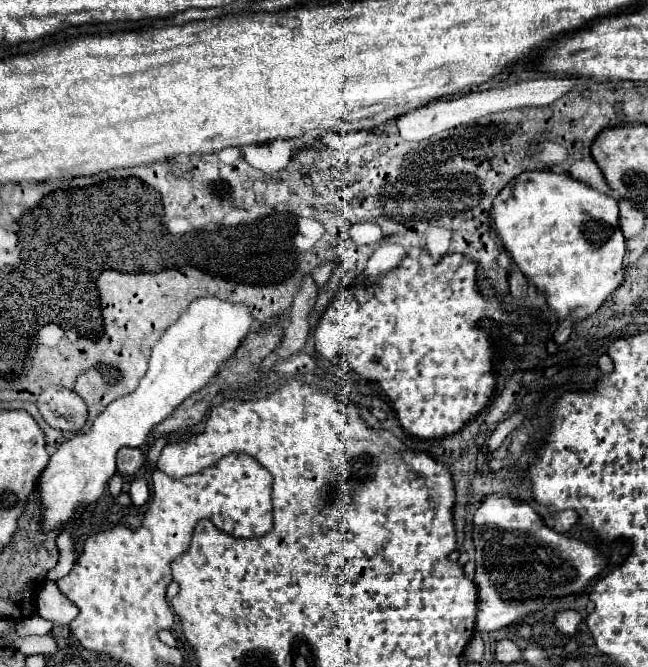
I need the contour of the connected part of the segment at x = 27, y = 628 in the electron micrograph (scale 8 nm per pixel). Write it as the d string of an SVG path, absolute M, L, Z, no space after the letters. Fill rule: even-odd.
M33 615L29 619L19 621L15 625L15 629L17 629L19 635L45 635L45 633L49 633L53 629L53 621L43 619L39 615Z

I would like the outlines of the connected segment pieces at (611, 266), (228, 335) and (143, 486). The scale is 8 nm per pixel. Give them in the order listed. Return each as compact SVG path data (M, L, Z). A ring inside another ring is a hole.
M527 171L527 173L521 173L521 175L515 177L513 181L509 181L507 187L505 187L505 189L499 193L499 197L493 201L493 211L491 211L493 231L499 233L503 247L511 253L511 257L515 259L515 265L525 273L525 277L545 293L545 297L547 297L547 301L549 301L549 307L553 309L554 313L559 318L559 327L557 327L557 331L555 331L553 335L553 341L555 341L557 345L563 345L563 343L569 339L575 321L593 315L595 311L601 307L601 303L623 283L625 237L623 237L621 229L619 229L617 217L619 217L619 207L617 207L617 201L615 201L613 197L609 197L609 195L605 195L605 193L601 193L601 191L589 187L589 185L583 183L583 181L573 179L569 173L561 173L561 175L557 175L557 173L553 173L553 171Z
M211 295L195 299L155 343L147 375L141 379L139 387L107 405L89 431L63 441L51 455L37 485L41 489L43 527L57 529L69 521L77 505L97 501L105 491L107 479L115 473L117 451L121 447L141 447L155 425L167 419L189 395L203 389L217 375L219 365L235 353L251 331L251 325L251 311L241 303L229 303Z
M133 479L131 481L131 489L129 489L129 497L131 497L131 503L141 507L149 501L149 485L145 479Z

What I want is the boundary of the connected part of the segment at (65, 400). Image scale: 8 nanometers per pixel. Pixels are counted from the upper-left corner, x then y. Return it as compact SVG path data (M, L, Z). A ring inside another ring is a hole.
M51 385L39 395L37 407L45 423L59 431L77 433L87 421L87 405L83 403L83 399L59 385Z

